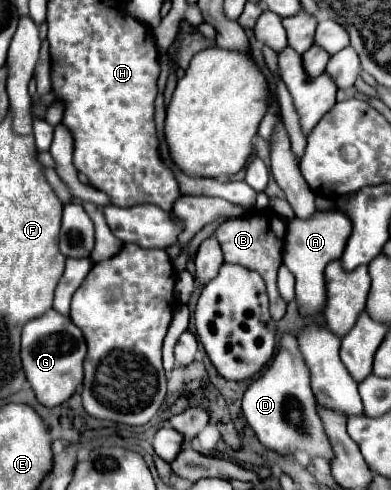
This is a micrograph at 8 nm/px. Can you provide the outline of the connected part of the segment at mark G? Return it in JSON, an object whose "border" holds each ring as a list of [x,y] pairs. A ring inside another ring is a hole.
{"border":[[[54,308],[38,318],[32,318],[22,328],[22,370],[36,394],[36,400],[46,408],[60,406],[82,384],[84,356],[86,340],[82,330],[76,328],[70,316],[64,316]]]}

